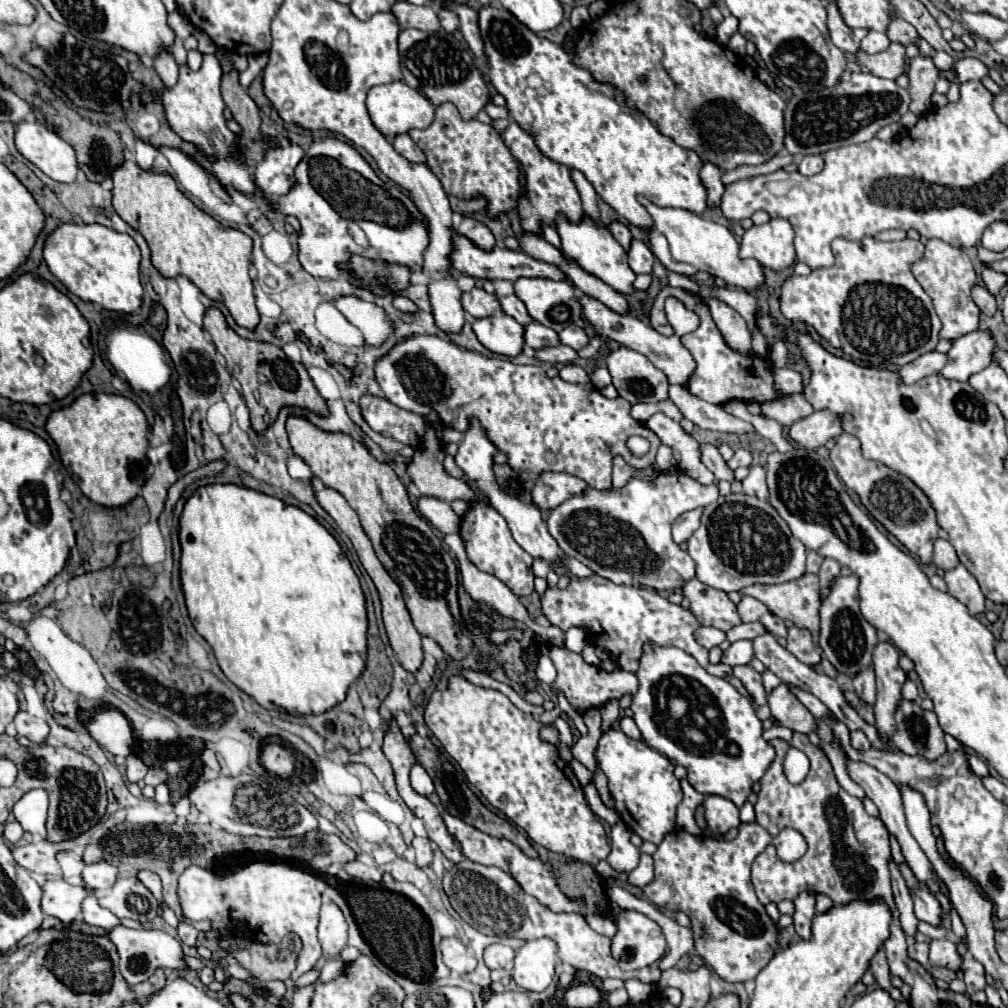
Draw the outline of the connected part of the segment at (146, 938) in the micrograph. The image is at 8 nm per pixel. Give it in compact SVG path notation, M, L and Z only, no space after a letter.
M118 926L118 928L110 930L108 938L118 948L120 974L124 976L124 980L128 984L140 984L140 982L148 980L156 968L188 970L188 964L186 964L184 954L182 954L182 944L166 932L160 932L160 930L130 930L126 926Z

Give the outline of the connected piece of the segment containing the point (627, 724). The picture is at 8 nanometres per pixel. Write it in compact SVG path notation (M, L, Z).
M624 716L619 720L619 725L621 730L630 738L635 740L640 740L641 732L639 728L636 726L634 719L629 716Z

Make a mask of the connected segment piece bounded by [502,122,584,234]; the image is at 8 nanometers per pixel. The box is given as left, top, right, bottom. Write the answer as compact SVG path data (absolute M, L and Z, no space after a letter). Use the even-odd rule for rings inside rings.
M510 122L508 130L502 134L502 140L504 144L508 146L508 150L512 152L512 156L524 166L526 170L526 178L528 178L528 184L526 184L526 198L520 198L520 204L518 204L518 214L522 218L522 226L524 230L528 232L536 232L540 234L540 224L548 224L548 226L554 226L554 218L558 212L566 214L570 220L580 220L582 216L582 202L580 202L580 194L578 190L574 188L574 182L570 178L570 170L562 164L556 164L552 160L548 160L534 144L534 138L524 132L516 122Z

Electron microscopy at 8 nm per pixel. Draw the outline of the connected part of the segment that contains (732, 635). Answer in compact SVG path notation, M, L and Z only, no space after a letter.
M760 622L738 624L738 626L734 626L734 628L730 628L730 630L726 632L726 638L728 638L728 642L736 642L736 640L742 640L742 638L752 640L752 638L756 638L756 636L760 636L760 634L764 634L764 632L766 632L766 628L764 628Z

